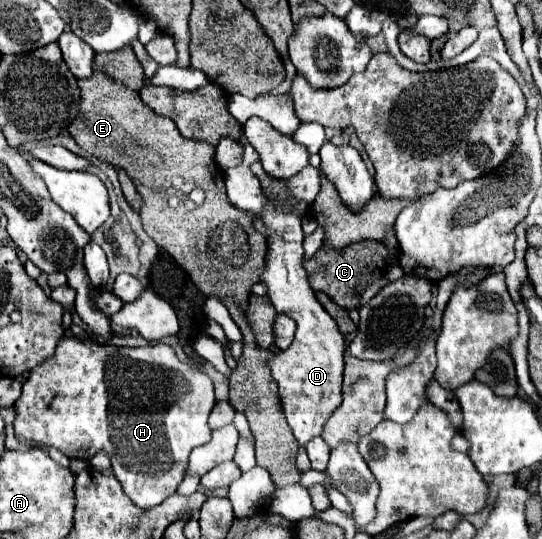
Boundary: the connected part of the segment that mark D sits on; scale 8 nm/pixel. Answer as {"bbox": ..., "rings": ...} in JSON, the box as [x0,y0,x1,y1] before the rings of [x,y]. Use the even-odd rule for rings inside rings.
{"bbox":[260,199,346,445],"rings":[[[266,199],[260,219],[268,229],[266,265],[260,279],[268,289],[266,295],[274,309],[278,313],[290,315],[298,325],[292,345],[286,351],[274,353],[274,357],[268,359],[268,367],[272,371],[274,381],[278,383],[282,409],[292,427],[292,433],[300,445],[306,445],[312,437],[322,433],[324,423],[342,403],[340,387],[346,347],[336,321],[320,305],[314,289],[308,283],[308,275],[302,265],[302,215],[298,215],[298,211],[292,207],[278,207],[274,205],[274,201]]]}

